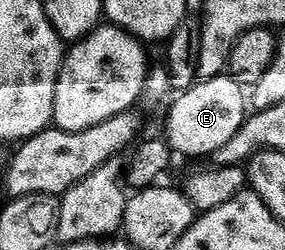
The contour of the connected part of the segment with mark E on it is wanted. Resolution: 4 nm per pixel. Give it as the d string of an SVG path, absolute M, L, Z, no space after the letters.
M221 73L200 80L188 91L180 92L165 117L164 134L168 148L185 157L214 156L217 149L236 136L247 120L249 105L243 91L244 86L234 76Z

